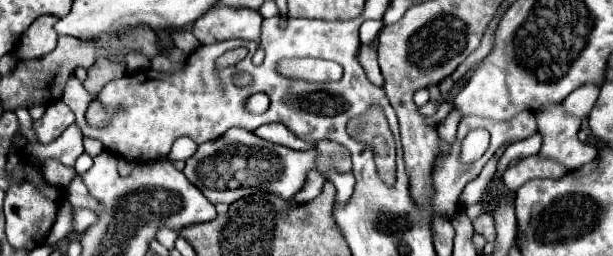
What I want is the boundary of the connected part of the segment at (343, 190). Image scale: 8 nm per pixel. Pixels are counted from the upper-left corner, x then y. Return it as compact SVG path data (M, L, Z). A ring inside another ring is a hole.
M329 168L327 170L327 180L331 180L337 188L337 205L336 207L341 207L351 198L353 194L353 186L355 186L355 178L351 172L337 172L335 168Z

